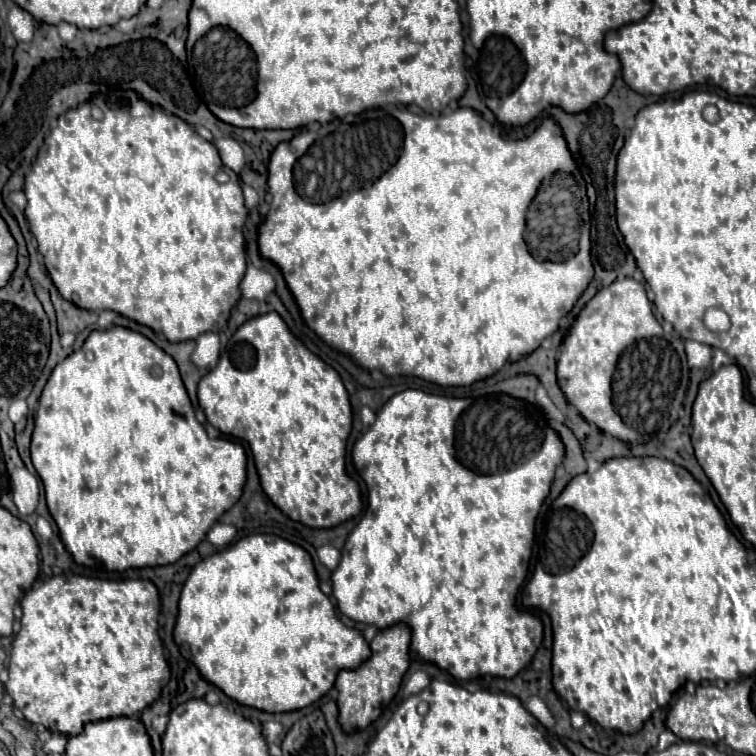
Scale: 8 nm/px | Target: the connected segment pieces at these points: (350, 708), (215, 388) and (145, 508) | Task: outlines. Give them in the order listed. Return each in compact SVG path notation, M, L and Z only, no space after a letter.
M395 625L385 631L379 631L371 641L371 657L361 663L355 671L341 671L335 681L337 689L337 707L339 707L339 725L345 733L355 733L373 723L383 707L397 695L401 679L409 667L409 641L411 633L405 625Z
M277 313L255 317L235 331L219 363L199 381L197 399L215 429L251 447L265 495L289 519L311 529L331 529L361 511L359 485L345 473L345 443L353 421L349 395L339 375L303 347Z
M111 327L105 331L91 331L87 341L79 351L73 351L65 361L61 361L41 397L39 397L39 409L35 415L35 429L31 437L31 461L35 471L39 473L43 487L45 487L45 497L47 497L47 507L53 517L53 521L59 527L59 537L65 545L65 549L71 553L75 563L83 565L83 555L87 555L93 561L99 561L107 571L125 571L131 567L157 567L157 565L169 565L175 563L179 557L185 553L193 551L207 531L217 523L217 519L231 509L245 485L245 449L239 443L227 441L227 439L209 439L203 425L195 419L191 401L187 397L187 391L183 387L183 381L179 377L179 369L175 361L161 351L153 341L143 337L137 331L129 331L123 327Z

